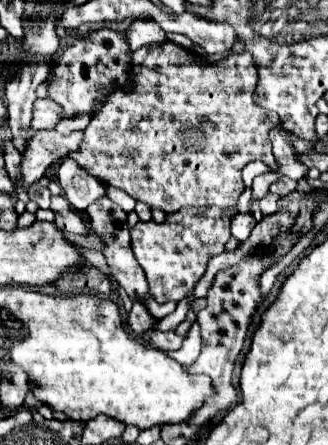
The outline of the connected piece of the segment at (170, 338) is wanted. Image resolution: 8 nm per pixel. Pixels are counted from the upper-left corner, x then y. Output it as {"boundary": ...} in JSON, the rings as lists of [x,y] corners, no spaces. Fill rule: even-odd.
{"boundary":[[[146,332],[144,338],[160,350],[178,350],[184,342],[184,336],[180,336],[176,332]]]}

